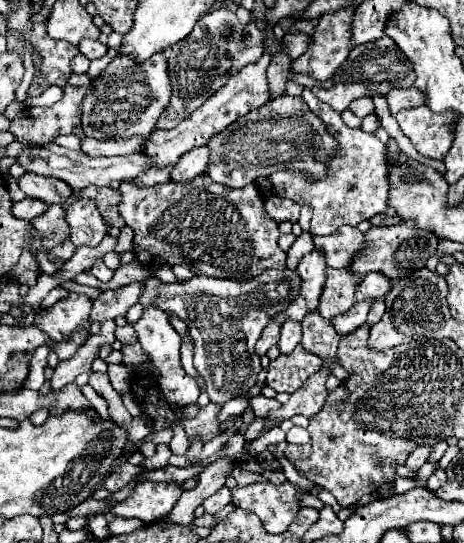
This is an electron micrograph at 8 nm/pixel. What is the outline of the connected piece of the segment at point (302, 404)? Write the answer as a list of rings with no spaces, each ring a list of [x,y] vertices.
[[[323,365],[317,373],[313,373],[293,395],[291,399],[279,409],[279,411],[271,411],[267,417],[271,421],[283,421],[283,419],[291,419],[293,415],[305,415],[305,417],[313,417],[317,415],[323,405],[325,405],[325,381],[331,375],[331,365]]]

